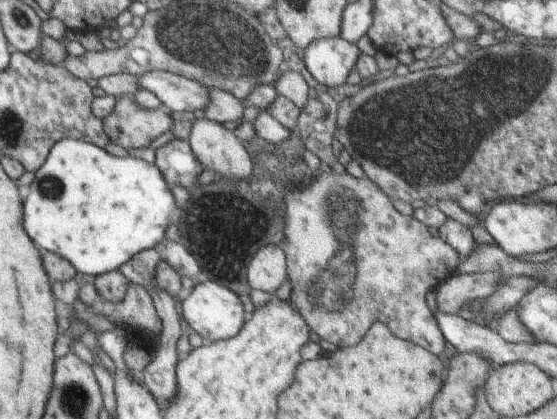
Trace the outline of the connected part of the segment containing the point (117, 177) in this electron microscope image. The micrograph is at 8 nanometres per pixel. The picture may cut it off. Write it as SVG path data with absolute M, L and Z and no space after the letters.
M73 137L55 144L46 162L34 173L34 180L26 192L24 228L28 228L28 236L32 236L42 250L64 256L77 272L90 276L116 271L135 254L156 248L164 240L168 226L172 226L172 222L177 224L180 213L171 187L156 164L130 155L116 158L99 145Z

